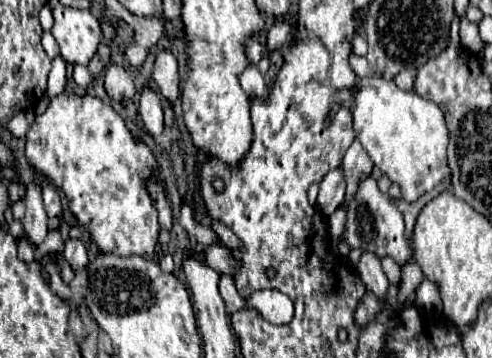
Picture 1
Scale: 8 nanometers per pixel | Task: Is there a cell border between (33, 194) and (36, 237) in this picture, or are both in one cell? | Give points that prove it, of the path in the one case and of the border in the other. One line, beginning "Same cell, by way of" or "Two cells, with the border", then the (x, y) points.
Same cell, by way of (38, 224)

